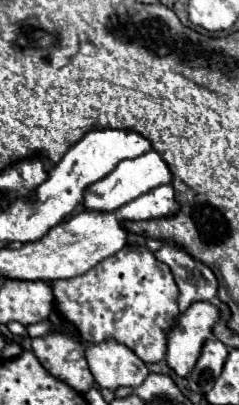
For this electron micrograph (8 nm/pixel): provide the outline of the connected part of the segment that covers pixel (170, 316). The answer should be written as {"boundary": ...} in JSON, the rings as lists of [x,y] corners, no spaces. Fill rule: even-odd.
{"boundary":[[[127,244],[123,250],[117,254],[105,258],[99,262],[91,272],[85,272],[75,278],[67,280],[57,280],[53,282],[55,288],[55,304],[59,306],[63,318],[73,322],[81,336],[87,342],[105,342],[105,340],[115,340],[125,344],[129,350],[133,350],[143,362],[156,363],[165,358],[167,350],[167,332],[175,326],[177,322],[177,284],[173,282],[173,274],[169,266],[161,264],[145,246],[135,246]]]}

